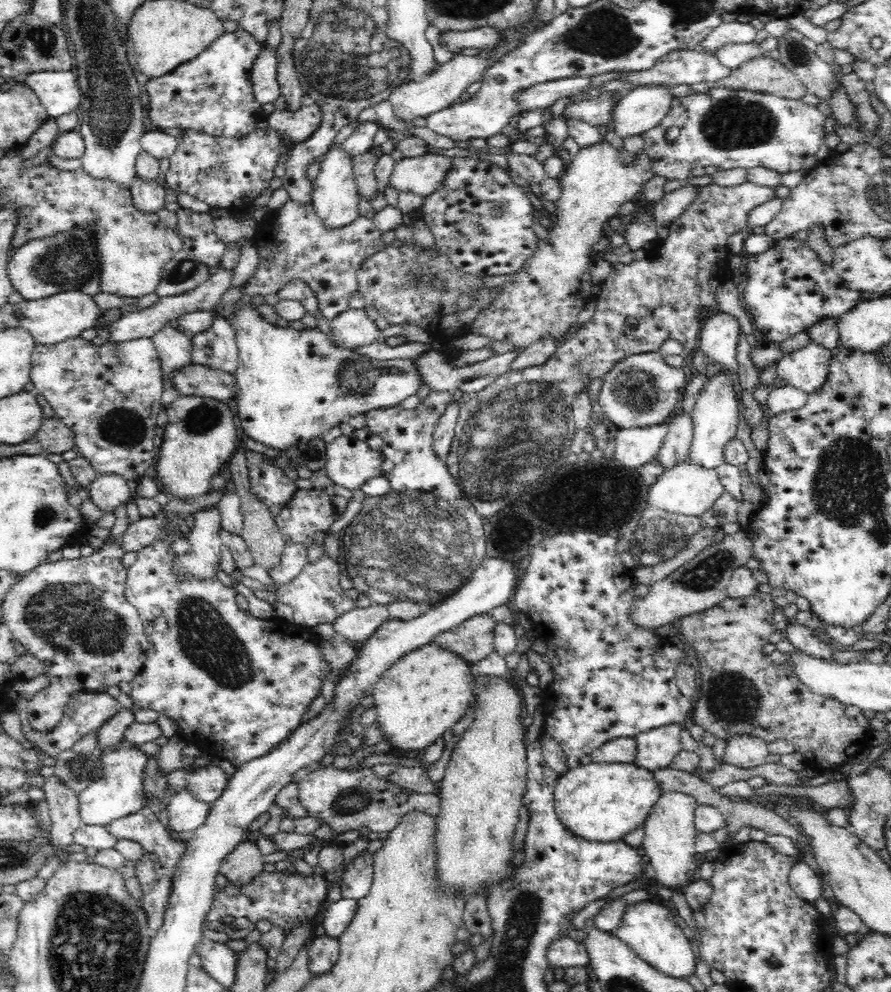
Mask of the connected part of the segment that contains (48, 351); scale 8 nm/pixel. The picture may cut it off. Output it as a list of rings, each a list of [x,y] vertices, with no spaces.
[[[81,337],[52,346],[38,344],[31,356],[30,380],[34,384],[32,392],[42,394],[52,406],[54,416],[74,432],[78,456],[84,457],[98,474],[117,474],[134,485],[140,477],[152,472],[156,461],[157,416],[162,409],[163,376],[159,354],[150,337],[100,346]]]

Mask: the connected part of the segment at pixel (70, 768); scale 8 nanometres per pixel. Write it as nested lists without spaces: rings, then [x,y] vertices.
[[[68,749],[64,752],[60,752],[55,759],[54,775],[74,792],[82,792],[90,783],[98,781],[99,778],[103,776],[103,764],[101,764],[101,758],[97,752],[78,753],[72,749]]]

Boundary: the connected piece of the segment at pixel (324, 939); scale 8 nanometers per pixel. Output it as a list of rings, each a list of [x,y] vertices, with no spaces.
[[[328,935],[317,936],[307,947],[309,951],[309,969],[313,976],[328,972],[338,960],[340,941]]]

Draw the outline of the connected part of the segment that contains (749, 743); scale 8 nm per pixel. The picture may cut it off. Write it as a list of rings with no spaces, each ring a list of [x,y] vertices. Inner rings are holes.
[[[734,734],[726,740],[724,763],[746,769],[761,766],[770,754],[766,743],[749,734]]]

